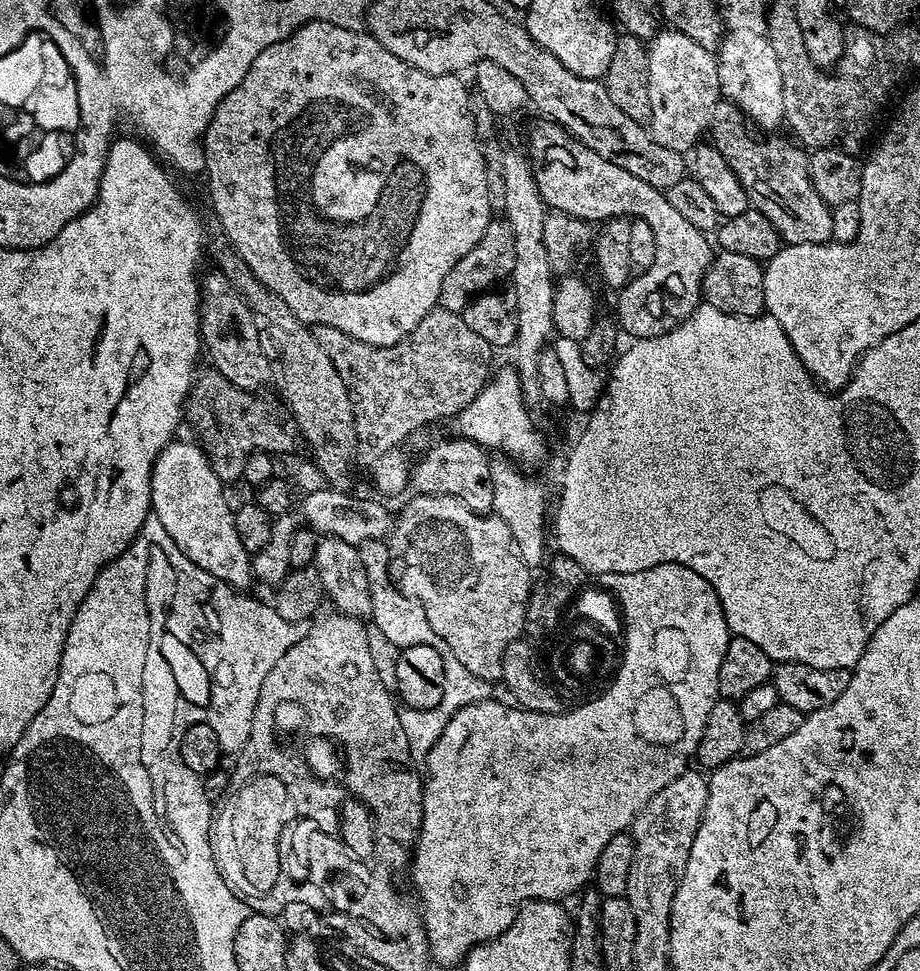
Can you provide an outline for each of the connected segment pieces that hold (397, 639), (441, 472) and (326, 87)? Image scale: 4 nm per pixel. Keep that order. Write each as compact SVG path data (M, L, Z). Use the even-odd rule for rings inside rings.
M366 540L359 545L362 566L365 568L366 578L369 580L369 590L372 595L372 615L381 634L393 644L396 650L410 646L432 646L442 656L442 670L445 672L448 663L454 662L454 650L434 634L430 622L426 619L426 610L417 600L411 600L406 594L396 589L392 579L388 577L388 546L384 540Z
M451 438L436 444L421 458L410 472L410 484L417 493L438 494L458 498L474 514L486 516L494 506L494 478L489 453L472 440Z
M312 20L309 24L295 28L288 36L280 37L278 42L266 46L266 50L262 50L262 54L258 54L258 58L254 58L250 70L246 70L242 82L238 82L238 86L234 86L234 90L230 90L230 94L226 94L226 98L222 98L222 102L218 102L212 120L208 124L208 129L204 131L203 142L204 172L206 177L208 176L208 196L212 199L212 208L216 211L217 218L220 219L219 231L231 242L234 250L245 260L246 265L250 266L252 273L274 295L282 298L282 302L286 302L286 306L290 306L290 310L294 310L294 314L304 325L334 326L338 330L350 334L350 338L358 338L370 346L390 346L394 342L406 338L406 334L410 334L410 330L414 330L418 326L418 322L422 322L422 318L426 318L426 314L439 305L442 278L446 278L446 274L450 274L450 270L454 270L458 261L466 258L466 254L470 254L470 250L474 250L474 246L478 246L478 238L482 238L482 234L486 234L486 226L494 219L494 212L492 212L494 197L488 190L488 167L484 164L480 143L476 137L476 123L472 117L474 104L473 101L468 101L468 92L460 80L463 79L459 75L426 74L422 70L410 66L410 62L402 62L402 58L394 58L394 54L390 54L390 50L386 50L386 46L379 44L373 36L368 35L367 31L343 28L325 20Z

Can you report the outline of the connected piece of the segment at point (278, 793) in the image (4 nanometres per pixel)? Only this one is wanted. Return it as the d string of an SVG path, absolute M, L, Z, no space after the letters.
M257 775L225 796L215 809L212 824L208 827L208 841L212 843L212 853L221 876L244 904L256 904L256 900L266 900L266 894L272 892L281 881L280 835L283 834L284 823L288 820L288 808L290 810L289 785L274 775Z

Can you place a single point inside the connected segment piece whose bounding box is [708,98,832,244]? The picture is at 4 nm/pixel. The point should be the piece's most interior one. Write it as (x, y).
(774, 173)

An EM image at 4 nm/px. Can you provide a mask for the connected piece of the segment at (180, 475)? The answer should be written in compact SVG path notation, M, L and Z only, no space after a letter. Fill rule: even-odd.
M181 438L173 439L160 452L160 457L152 463L152 510L151 515L166 526L166 534L202 570L214 574L222 582L226 582L234 589L248 590L254 584L252 575L252 556L242 546L242 538L238 538L236 529L236 518L233 505L228 505L228 500L224 497L225 485L221 484L218 474L210 466L208 456L199 443L187 444Z

